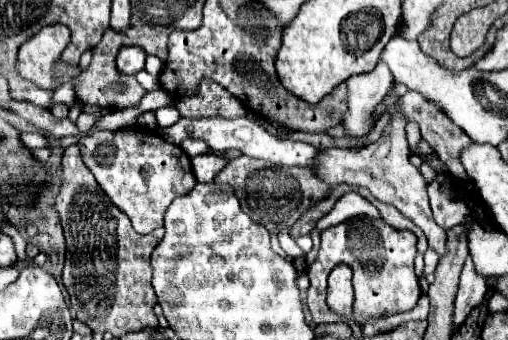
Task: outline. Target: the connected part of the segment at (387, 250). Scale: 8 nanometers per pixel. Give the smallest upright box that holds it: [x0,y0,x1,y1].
[307,216,421,324]

